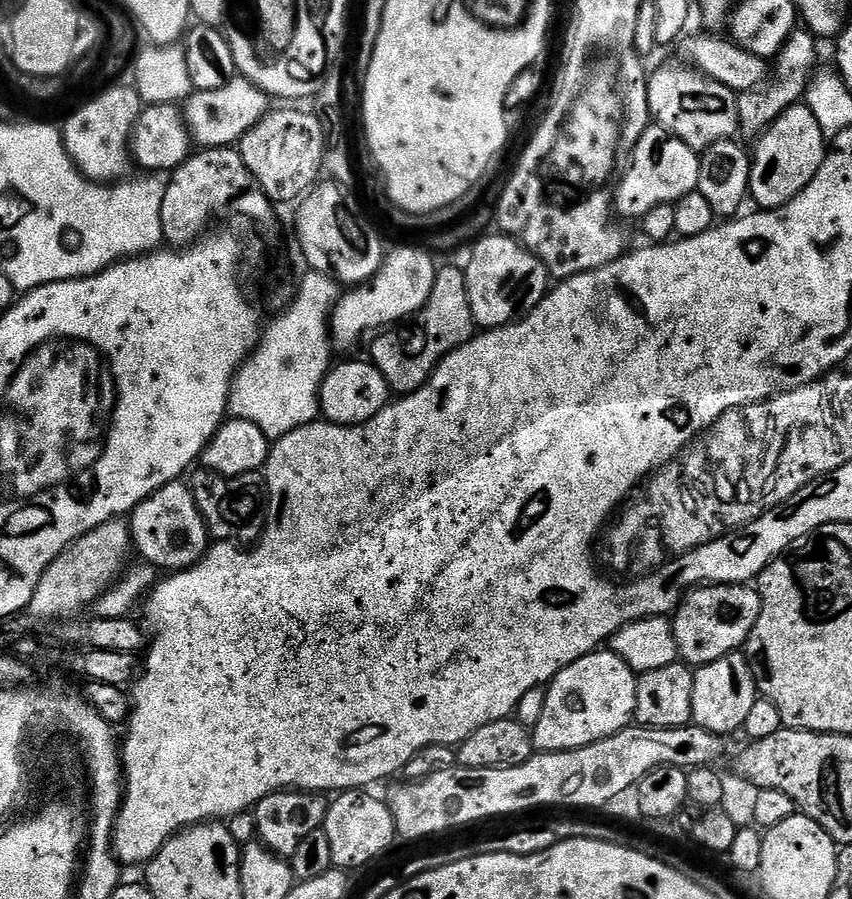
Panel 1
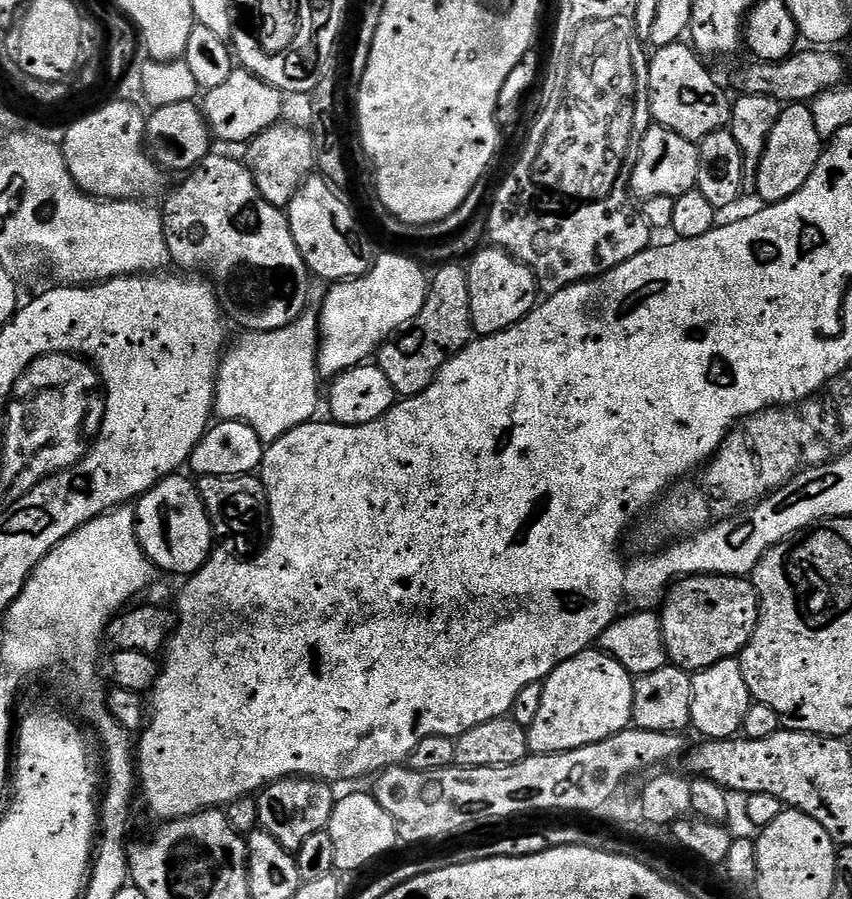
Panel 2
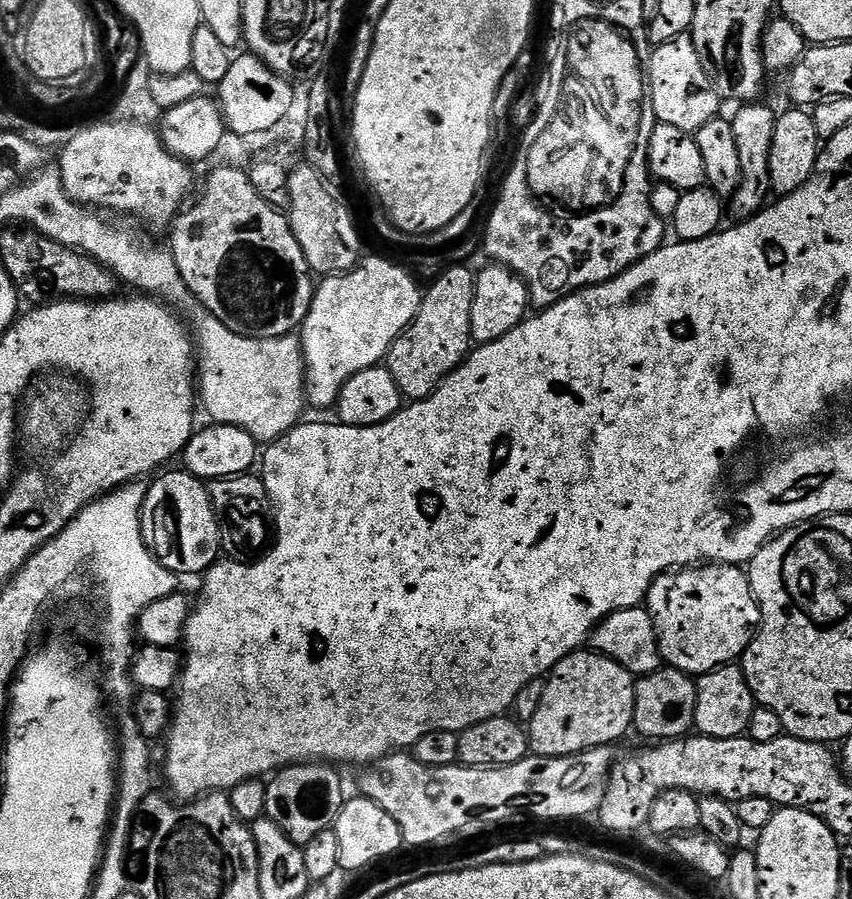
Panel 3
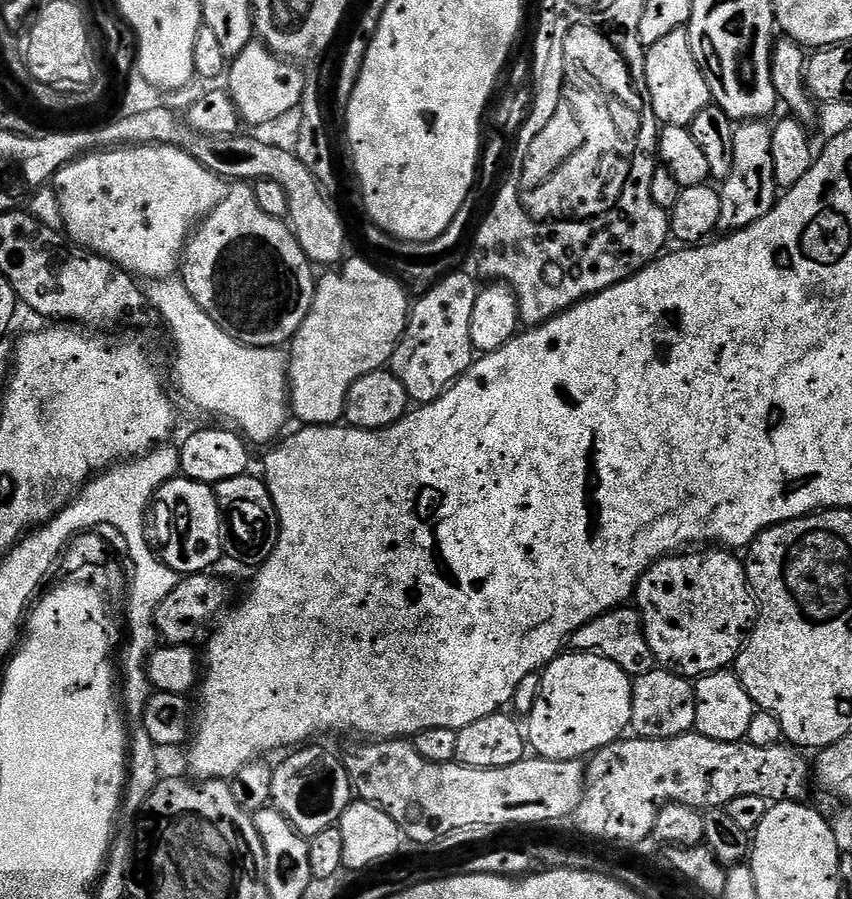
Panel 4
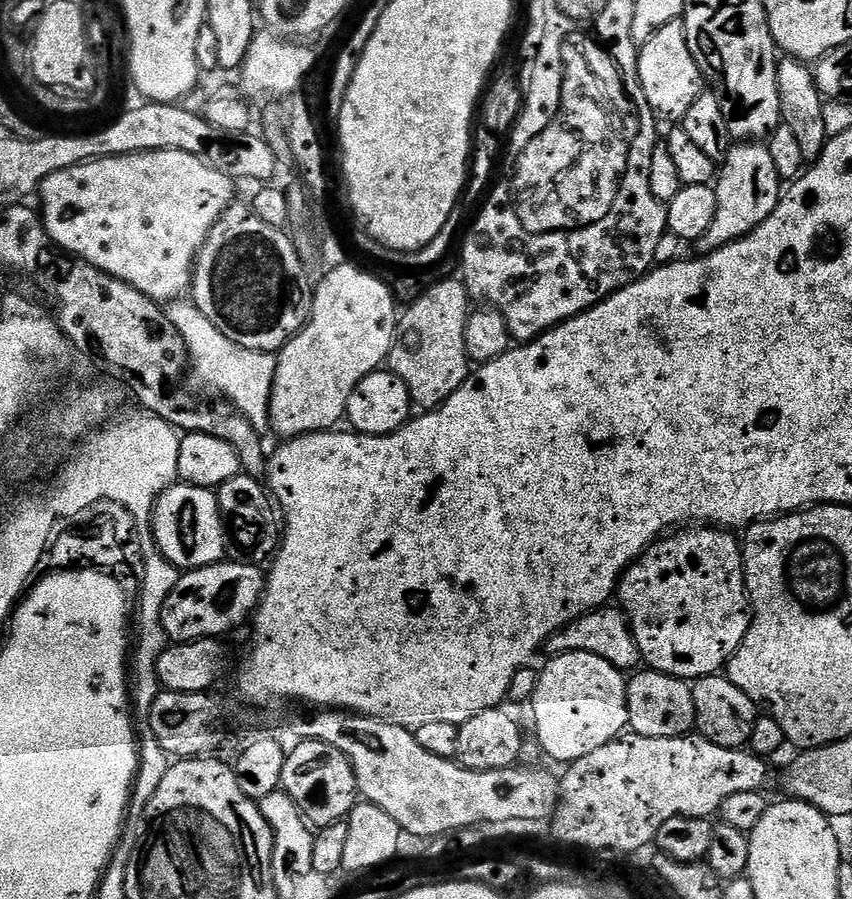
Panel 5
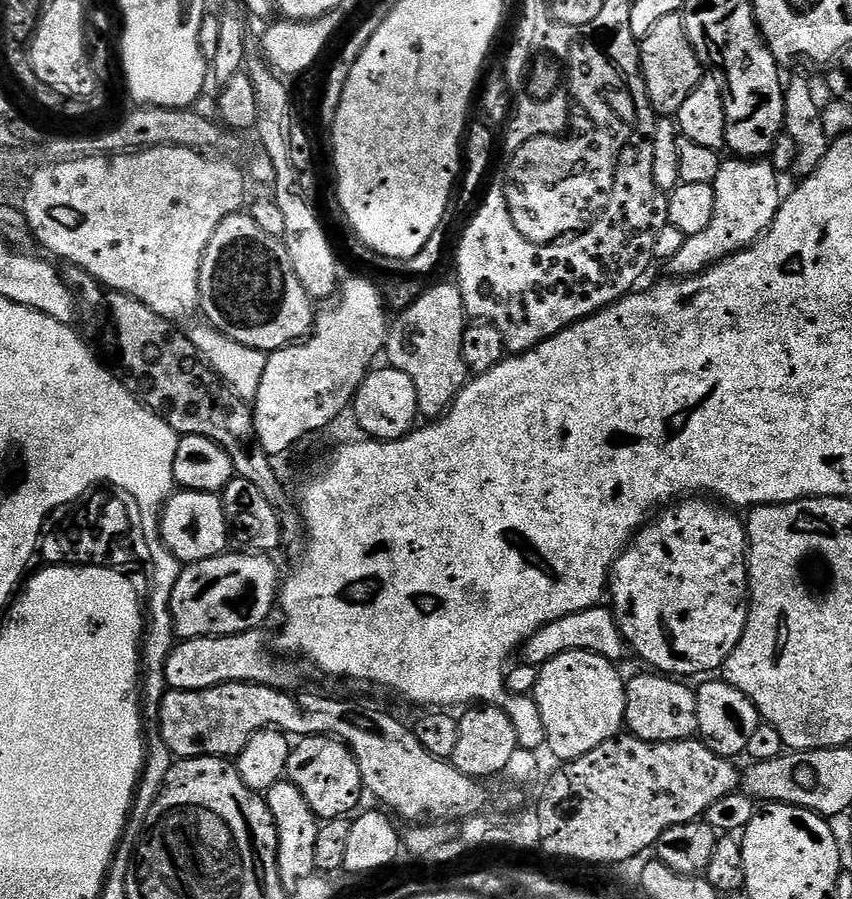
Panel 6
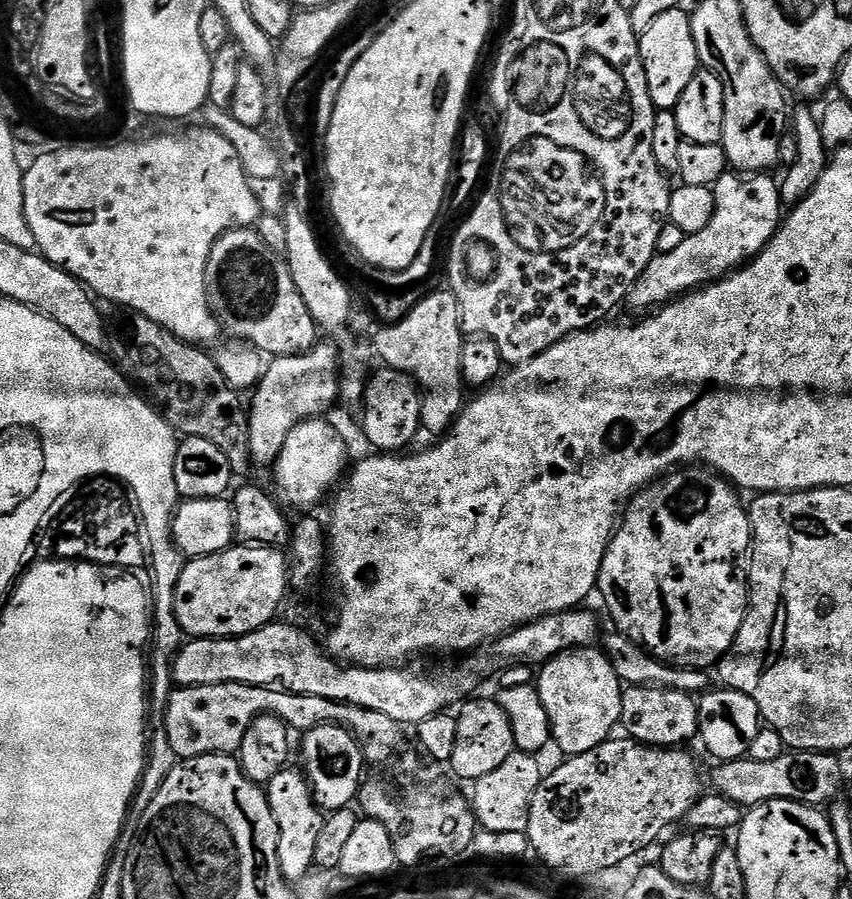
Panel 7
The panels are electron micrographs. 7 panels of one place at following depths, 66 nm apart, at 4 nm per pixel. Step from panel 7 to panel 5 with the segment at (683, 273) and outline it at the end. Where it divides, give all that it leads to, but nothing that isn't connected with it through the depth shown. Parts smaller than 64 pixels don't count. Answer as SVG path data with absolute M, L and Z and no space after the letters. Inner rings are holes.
M733 143L726 158L719 165L718 179L714 187L718 198L718 210L714 214L714 222L710 222L710 230L706 230L706 234L702 234L698 242L701 253L713 252L730 242L741 240L758 226L762 226L762 222L766 222L770 214L774 214L774 210L780 204L782 181L767 143Z

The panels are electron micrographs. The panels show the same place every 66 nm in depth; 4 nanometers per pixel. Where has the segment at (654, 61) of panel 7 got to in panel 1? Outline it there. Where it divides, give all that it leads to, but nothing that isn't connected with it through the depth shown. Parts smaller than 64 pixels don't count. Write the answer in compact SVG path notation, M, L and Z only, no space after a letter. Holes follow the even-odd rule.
M668 64L648 78L648 115L659 127L701 153L714 142L731 140L740 132L737 93L691 66Z

